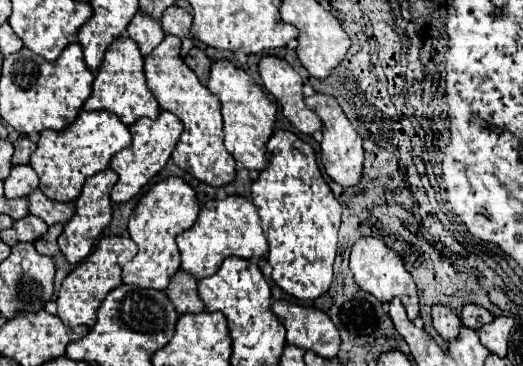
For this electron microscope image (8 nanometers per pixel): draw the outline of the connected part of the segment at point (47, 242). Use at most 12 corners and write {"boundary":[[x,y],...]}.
{"boundary":[[63,223],[51,225],[35,247],[49,257],[59,253],[57,237]]}

